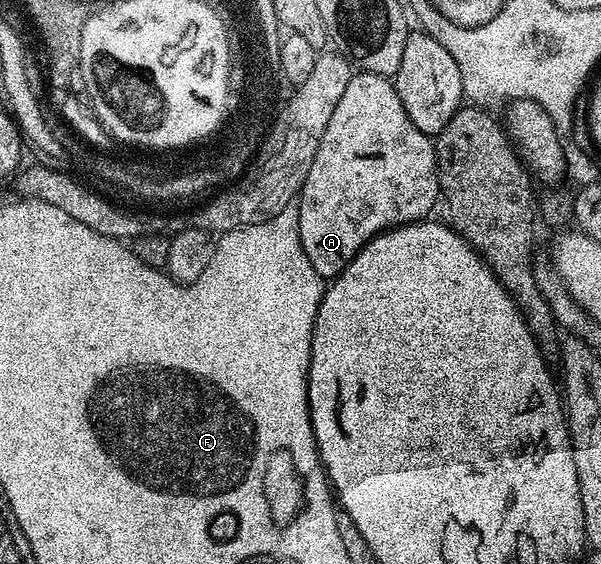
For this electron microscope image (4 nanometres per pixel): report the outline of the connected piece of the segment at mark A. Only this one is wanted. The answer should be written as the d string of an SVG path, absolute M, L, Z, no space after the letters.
M370 71L354 74L343 97L339 97L339 105L335 105L335 113L331 113L331 121L327 121L327 129L323 129L319 149L315 149L311 169L307 173L305 184L301 187L301 194L296 200L299 209L299 241L303 245L303 253L307 253L307 261L315 265L315 273L319 273L322 279L332 281L374 237L381 235L384 231L390 231L393 227L422 222L428 216L425 214L436 203L439 203L439 188L437 185L437 148L434 140L423 134L411 121L411 117L407 117L407 109L403 109L403 101L399 101L396 86L386 76L373 75Z

